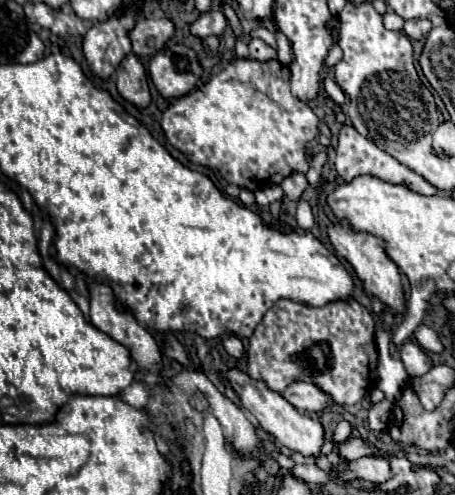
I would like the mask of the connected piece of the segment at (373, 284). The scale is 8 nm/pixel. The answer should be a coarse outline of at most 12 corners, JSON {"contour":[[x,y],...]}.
{"contour":[[329,225],[369,295],[403,311],[403,287],[385,241],[347,225]]}

